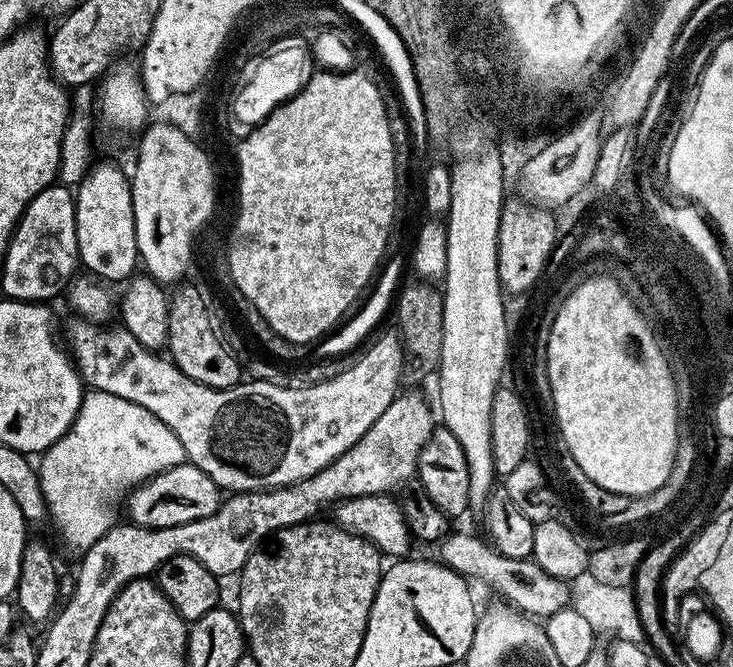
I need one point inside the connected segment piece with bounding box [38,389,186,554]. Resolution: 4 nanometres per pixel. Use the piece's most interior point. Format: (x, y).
(113, 445)

